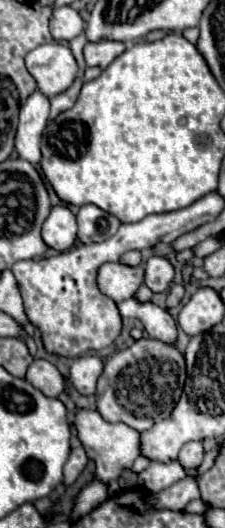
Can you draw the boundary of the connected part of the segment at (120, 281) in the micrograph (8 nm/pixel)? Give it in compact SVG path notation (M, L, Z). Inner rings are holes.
M102 264L98 270L98 286L100 290L110 296L114 302L122 302L126 298L132 298L132 294L142 286L144 282L144 268L128 268L126 264Z

